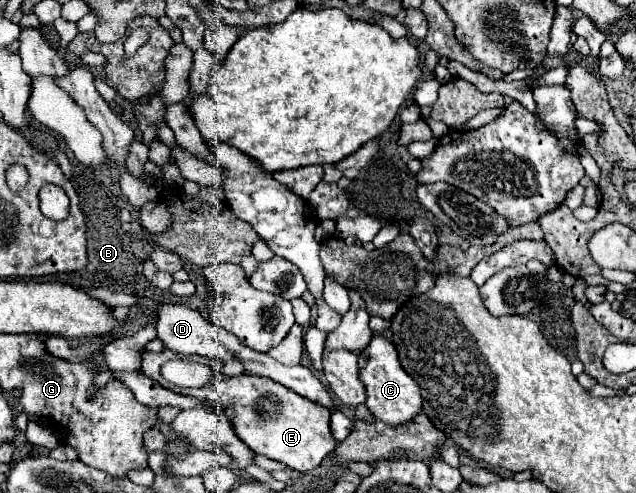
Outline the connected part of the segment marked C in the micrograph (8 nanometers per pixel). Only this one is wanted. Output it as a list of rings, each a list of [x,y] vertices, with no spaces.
[[[374,335],[370,345],[358,355],[360,363],[360,381],[366,385],[368,409],[384,423],[388,425],[406,425],[416,419],[416,415],[422,411],[422,395],[420,385],[400,367],[396,349],[392,347],[392,341],[386,337]]]

